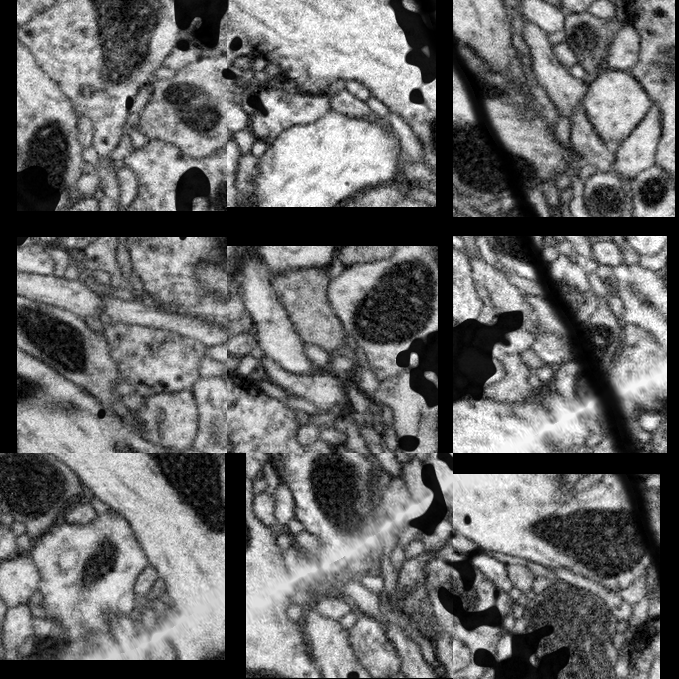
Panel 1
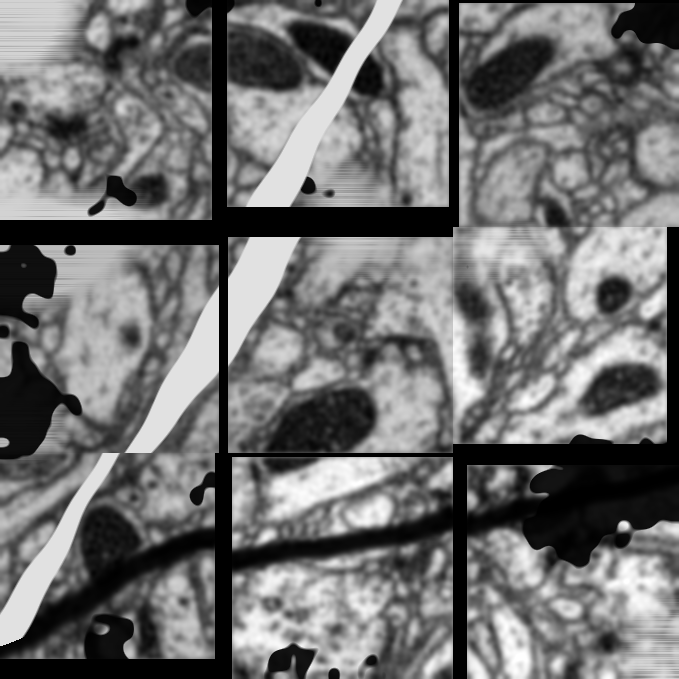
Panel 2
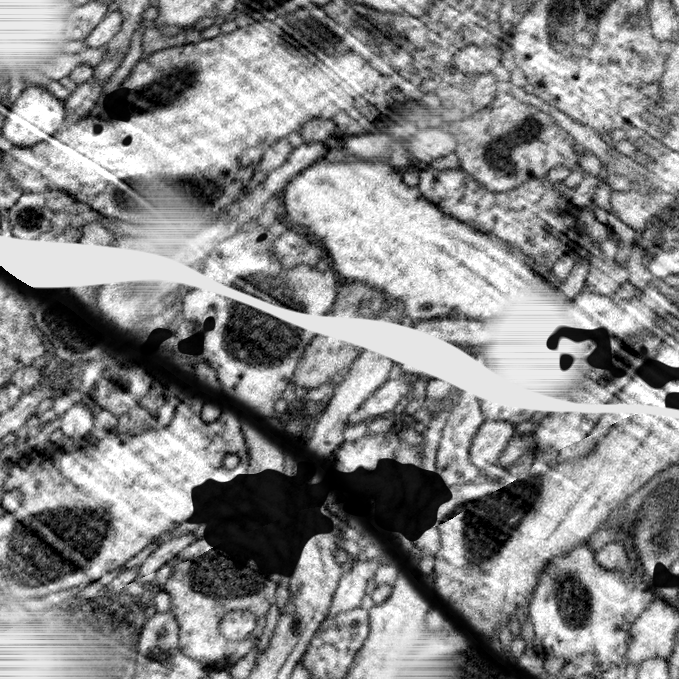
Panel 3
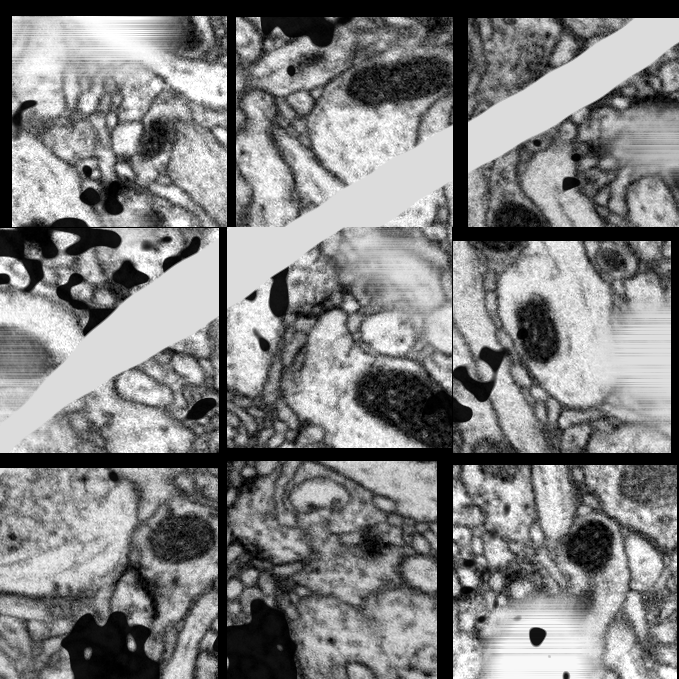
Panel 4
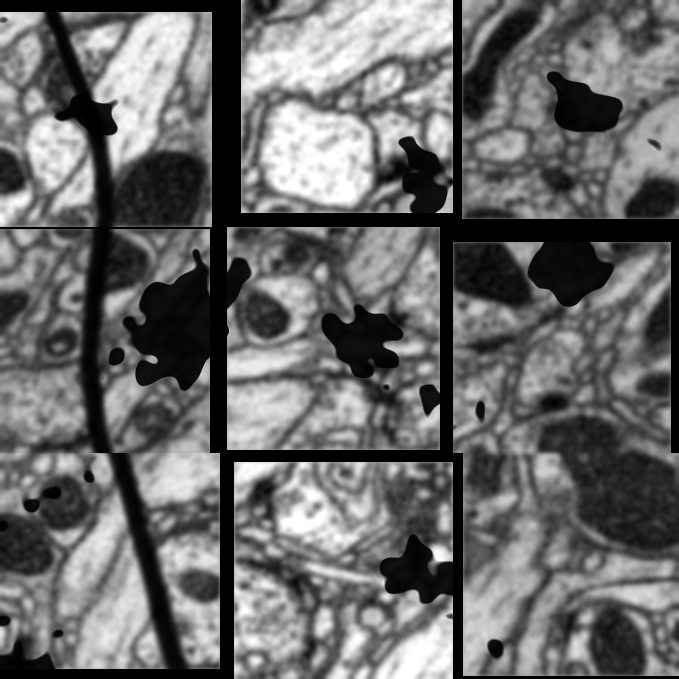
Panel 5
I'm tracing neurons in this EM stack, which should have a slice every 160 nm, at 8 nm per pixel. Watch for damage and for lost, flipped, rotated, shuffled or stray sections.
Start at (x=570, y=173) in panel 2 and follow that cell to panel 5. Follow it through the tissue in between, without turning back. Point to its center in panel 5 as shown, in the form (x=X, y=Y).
(x=509, y=146)

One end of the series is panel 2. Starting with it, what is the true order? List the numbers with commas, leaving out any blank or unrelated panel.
2, 4, 5, 1, 3

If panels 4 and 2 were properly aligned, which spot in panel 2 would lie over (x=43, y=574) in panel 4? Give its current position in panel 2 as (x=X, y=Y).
(x=662, y=535)

